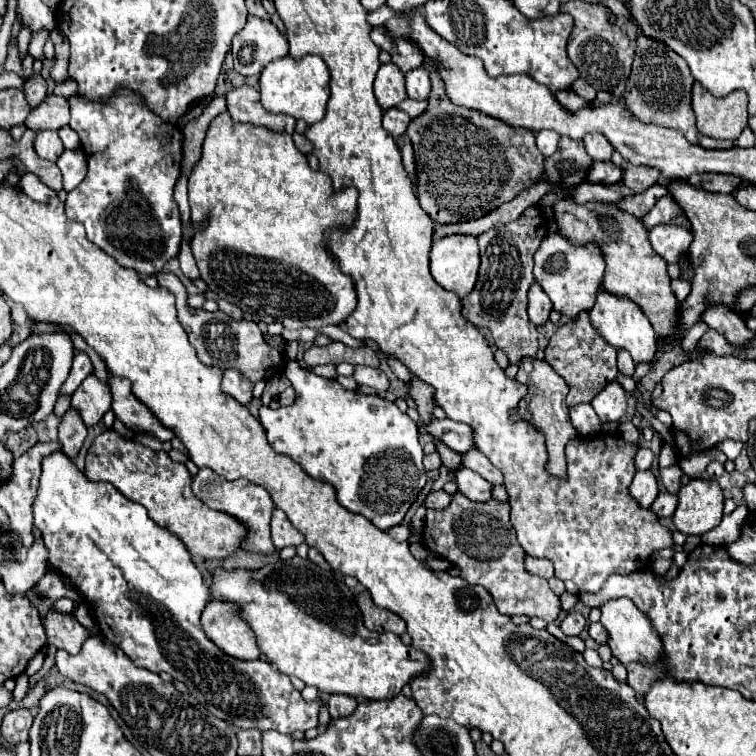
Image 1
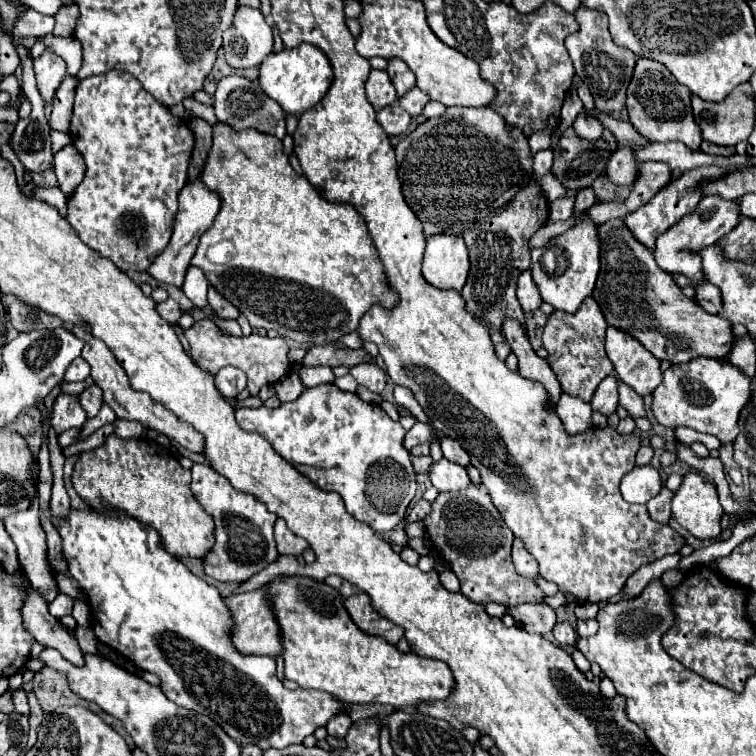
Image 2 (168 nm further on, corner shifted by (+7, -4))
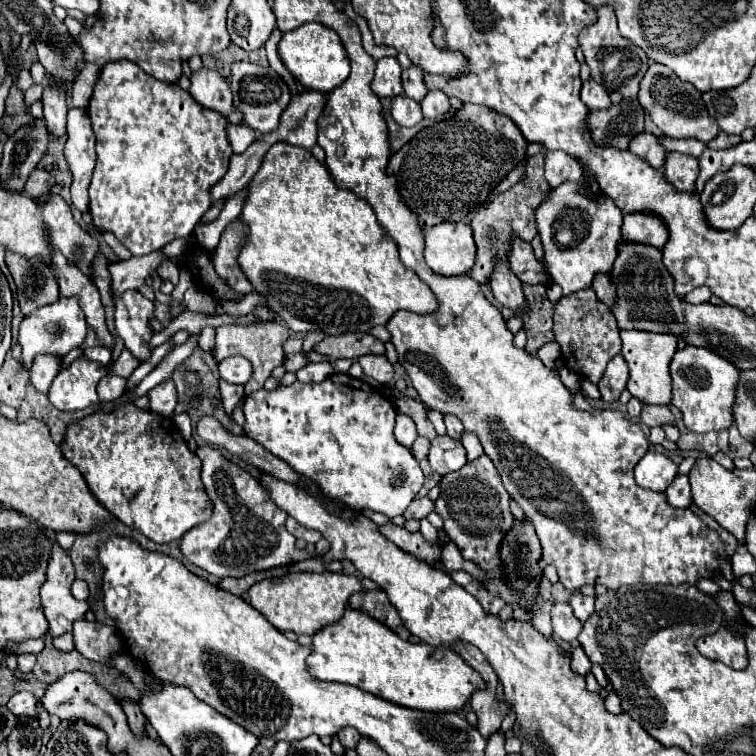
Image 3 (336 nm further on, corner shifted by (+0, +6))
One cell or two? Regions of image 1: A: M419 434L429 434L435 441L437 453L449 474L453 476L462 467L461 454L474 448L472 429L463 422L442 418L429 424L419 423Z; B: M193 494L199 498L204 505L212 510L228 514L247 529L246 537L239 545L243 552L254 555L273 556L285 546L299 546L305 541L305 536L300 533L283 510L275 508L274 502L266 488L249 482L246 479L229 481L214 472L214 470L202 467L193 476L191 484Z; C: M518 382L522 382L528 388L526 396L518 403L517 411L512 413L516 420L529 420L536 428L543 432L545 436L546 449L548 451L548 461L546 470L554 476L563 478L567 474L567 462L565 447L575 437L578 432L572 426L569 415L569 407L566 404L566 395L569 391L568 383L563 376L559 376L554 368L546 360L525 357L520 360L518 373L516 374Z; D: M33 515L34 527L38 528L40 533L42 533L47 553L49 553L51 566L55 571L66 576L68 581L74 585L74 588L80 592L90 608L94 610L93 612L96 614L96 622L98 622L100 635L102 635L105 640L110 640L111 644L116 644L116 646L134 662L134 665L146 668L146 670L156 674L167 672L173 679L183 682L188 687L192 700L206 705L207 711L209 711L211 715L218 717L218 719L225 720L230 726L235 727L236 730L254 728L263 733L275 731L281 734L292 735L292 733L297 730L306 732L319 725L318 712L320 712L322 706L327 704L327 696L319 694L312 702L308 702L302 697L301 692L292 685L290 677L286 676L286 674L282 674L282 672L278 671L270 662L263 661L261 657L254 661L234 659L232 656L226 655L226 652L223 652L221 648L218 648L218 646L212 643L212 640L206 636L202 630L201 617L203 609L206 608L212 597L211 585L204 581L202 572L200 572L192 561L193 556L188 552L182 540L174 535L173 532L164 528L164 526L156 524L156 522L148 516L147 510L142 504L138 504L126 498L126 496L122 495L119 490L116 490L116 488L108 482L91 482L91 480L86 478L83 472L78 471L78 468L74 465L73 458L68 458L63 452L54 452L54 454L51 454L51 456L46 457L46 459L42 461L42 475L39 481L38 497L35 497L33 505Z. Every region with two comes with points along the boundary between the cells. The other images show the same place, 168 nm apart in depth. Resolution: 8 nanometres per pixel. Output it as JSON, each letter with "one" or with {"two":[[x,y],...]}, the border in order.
{"A":{"two":[[434,440],[439,439],[447,447],[460,454]]},"B":{"two":[[275,508],[270,521],[270,539],[278,551]]},"C":"one","D":"one"}

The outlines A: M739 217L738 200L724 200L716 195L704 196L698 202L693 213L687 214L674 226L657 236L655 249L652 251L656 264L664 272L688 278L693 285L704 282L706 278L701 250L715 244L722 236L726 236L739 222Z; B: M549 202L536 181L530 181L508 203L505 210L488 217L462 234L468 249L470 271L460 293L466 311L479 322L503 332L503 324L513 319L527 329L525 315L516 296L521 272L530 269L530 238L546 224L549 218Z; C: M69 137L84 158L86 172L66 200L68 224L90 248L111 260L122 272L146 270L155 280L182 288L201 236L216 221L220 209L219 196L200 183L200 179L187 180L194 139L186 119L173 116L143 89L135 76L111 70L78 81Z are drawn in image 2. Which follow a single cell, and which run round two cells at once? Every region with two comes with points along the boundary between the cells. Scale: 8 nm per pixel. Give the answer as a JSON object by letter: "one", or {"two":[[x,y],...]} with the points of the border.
{"A":"one","B":"one","C":{"two":[[188,182],[180,189],[177,197],[177,210],[170,238],[152,264],[145,269]]}}

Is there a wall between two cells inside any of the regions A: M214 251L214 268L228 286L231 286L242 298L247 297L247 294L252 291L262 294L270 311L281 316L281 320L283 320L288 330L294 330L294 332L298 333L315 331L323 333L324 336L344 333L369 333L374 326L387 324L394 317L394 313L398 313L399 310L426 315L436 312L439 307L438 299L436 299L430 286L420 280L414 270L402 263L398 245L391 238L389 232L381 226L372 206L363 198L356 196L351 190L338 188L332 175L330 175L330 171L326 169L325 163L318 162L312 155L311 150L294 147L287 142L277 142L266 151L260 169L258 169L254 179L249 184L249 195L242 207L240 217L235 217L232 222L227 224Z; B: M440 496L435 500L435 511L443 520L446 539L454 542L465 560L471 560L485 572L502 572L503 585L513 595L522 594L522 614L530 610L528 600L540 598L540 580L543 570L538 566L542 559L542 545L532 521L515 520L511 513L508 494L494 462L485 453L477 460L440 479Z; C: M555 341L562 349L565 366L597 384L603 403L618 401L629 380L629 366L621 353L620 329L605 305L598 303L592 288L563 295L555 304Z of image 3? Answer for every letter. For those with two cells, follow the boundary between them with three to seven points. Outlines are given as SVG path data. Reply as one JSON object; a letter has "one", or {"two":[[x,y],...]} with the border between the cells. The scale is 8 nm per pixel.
{"A":{"two":[[240,217],[248,227],[248,234],[239,250],[237,260],[254,290]]},"B":{"two":[[514,519],[511,526],[501,536],[498,546],[498,557],[500,559],[498,570]]},"C":{"two":[[620,353],[606,365],[597,385]]}}

